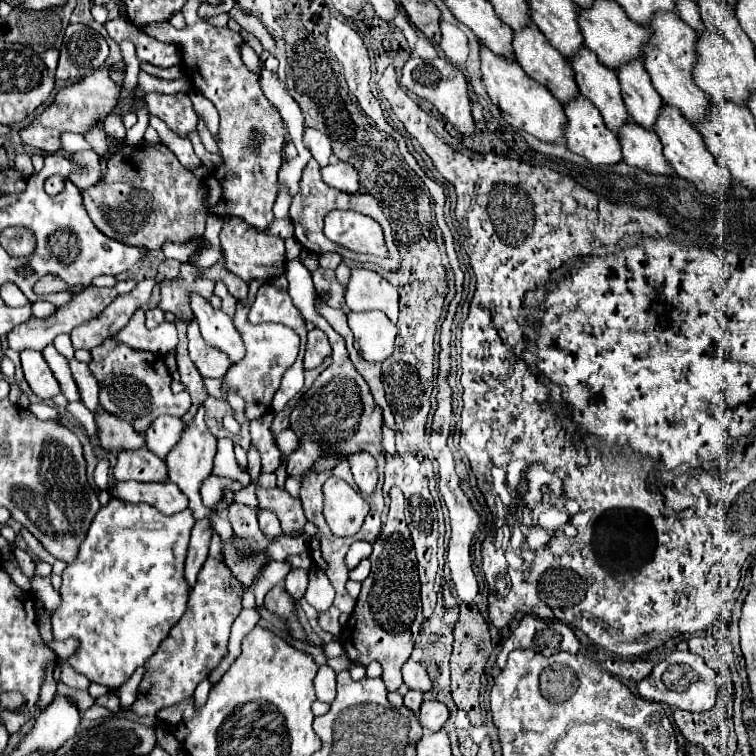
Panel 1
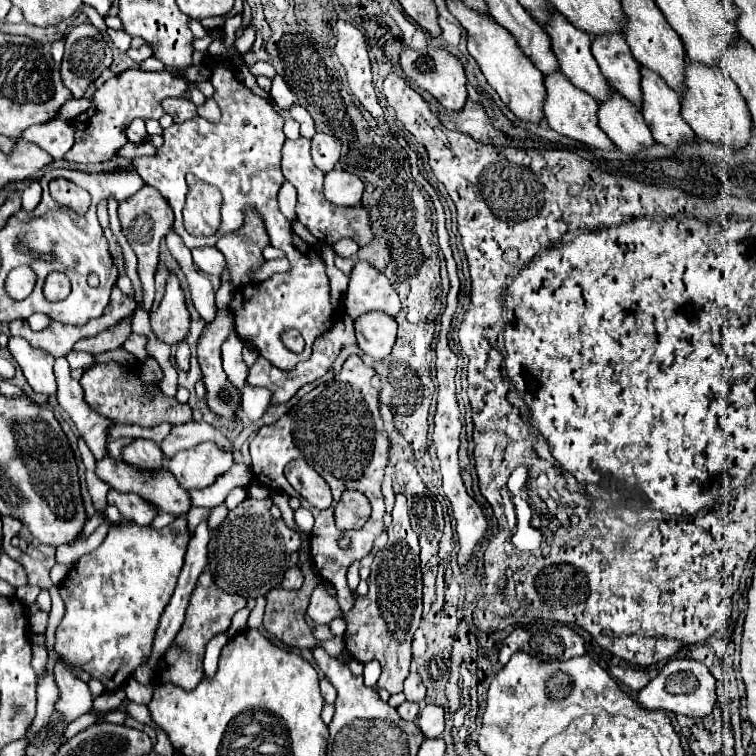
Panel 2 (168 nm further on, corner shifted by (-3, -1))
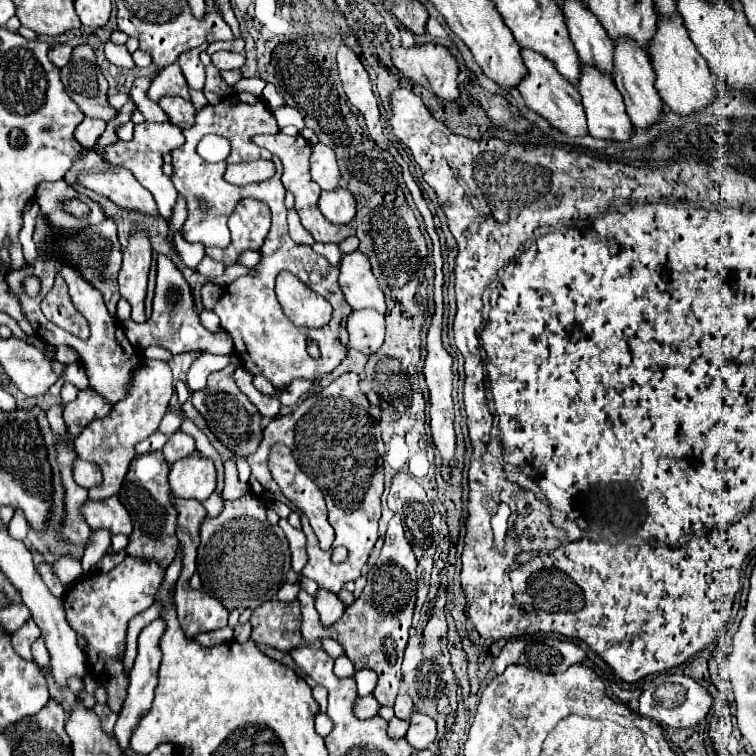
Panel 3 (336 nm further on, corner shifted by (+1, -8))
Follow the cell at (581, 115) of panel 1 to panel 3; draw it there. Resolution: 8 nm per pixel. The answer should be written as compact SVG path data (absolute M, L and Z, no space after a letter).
M521 49L521 57L523 57L523 65L527 67L527 75L517 83L517 91L521 93L525 105L537 111L541 117L545 117L551 123L551 127L563 131L565 135L571 135L571 137L587 135L589 133L587 119L585 119L585 111L579 101L579 91L575 89L575 85L571 85L561 73L557 73L553 61L549 61L541 53L531 49Z

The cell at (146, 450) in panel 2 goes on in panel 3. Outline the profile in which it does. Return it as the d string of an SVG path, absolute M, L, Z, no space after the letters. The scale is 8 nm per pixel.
M163 461L159 467L159 473L151 481L143 483L135 475L127 475L127 481L123 481L123 489L119 491L119 499L123 507L129 511L131 523L133 523L133 533L129 535L125 553L129 557L155 561L163 569L167 569L177 555L177 537L175 537L177 509L171 503L173 495L167 483L167 475L169 475L169 465Z

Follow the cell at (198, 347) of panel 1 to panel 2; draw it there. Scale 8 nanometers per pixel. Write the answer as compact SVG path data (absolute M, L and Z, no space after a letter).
M219 310L217 312L217 322L211 322L211 324L205 324L201 336L199 336L199 342L197 342L197 358L199 358L199 364L201 364L201 372L203 372L203 382L205 382L205 388L207 388L207 406L215 412L215 414L221 414L221 416L227 416L227 418L235 418L235 410L239 406L239 394L237 390L231 386L231 382L227 380L227 374L223 372L223 366L221 366L221 344L227 340L227 336L235 332L235 320L233 320L233 314L227 310Z

